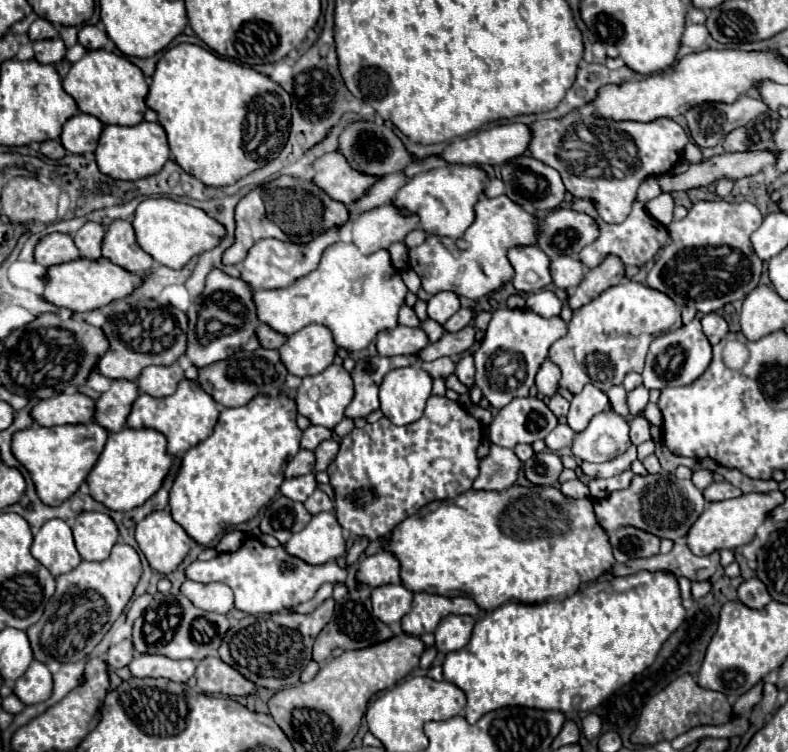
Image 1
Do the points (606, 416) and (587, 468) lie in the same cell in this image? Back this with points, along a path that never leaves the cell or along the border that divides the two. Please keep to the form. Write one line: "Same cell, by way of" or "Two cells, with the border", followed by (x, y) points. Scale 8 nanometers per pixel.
Two cells, with the border (580, 462), (599, 464), (610, 461), (625, 453), (630, 444)

